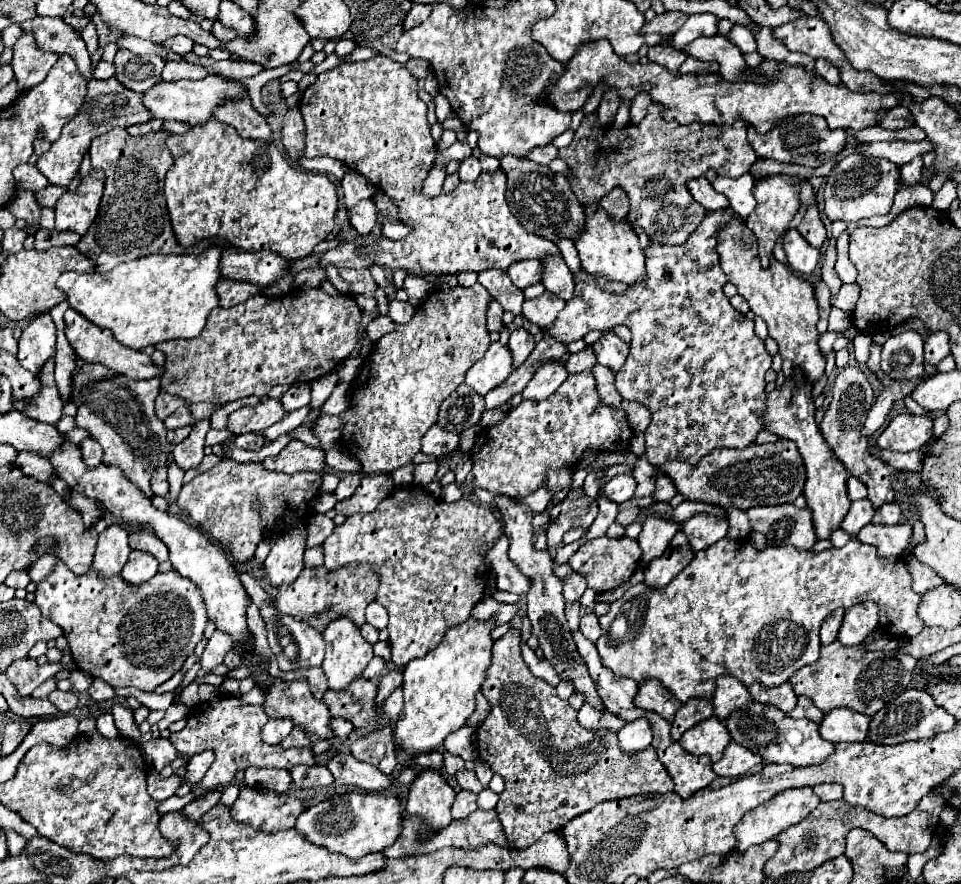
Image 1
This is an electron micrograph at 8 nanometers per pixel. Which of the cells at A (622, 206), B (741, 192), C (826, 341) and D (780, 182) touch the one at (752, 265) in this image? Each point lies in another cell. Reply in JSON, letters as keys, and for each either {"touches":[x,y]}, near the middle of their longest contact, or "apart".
{"A":"apart","B":{"touches":[738,215]},"C":{"touches":[818,346]},"D":{"touches":[757,246]}}

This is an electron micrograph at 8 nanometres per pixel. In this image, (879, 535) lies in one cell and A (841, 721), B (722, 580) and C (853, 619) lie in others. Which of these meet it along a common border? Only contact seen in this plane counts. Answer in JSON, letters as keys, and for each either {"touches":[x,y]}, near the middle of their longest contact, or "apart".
{"A":"apart","B":{"touches":[876,549]},"C":"apart"}

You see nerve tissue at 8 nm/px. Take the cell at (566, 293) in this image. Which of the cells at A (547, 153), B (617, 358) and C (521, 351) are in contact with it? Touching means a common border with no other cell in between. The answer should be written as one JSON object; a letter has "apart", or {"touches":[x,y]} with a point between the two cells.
{"A":"apart","B":"apart","C":"apart"}

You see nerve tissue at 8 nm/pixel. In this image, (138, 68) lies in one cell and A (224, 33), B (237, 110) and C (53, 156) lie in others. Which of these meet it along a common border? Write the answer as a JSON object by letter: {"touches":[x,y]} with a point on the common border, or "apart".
{"A":"apart","B":"apart","C":{"touches":[126,87]}}

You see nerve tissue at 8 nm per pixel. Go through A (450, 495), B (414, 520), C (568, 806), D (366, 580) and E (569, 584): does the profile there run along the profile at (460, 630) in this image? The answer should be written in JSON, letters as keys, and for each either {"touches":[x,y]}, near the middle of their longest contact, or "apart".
{"A":"apart","B":{"touches":[440,640]},"C":{"touches":[489,665]},"D":"apart","E":"apart"}

